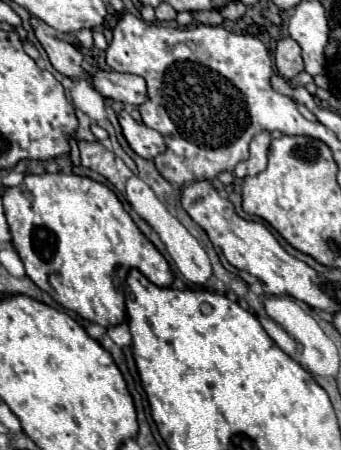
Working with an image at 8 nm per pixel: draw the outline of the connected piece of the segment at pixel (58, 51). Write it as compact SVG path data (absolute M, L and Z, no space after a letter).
M32 17L32 27L34 27L34 33L36 33L38 41L46 49L46 53L50 57L50 63L54 65L54 69L58 73L62 73L66 77L78 77L78 79L90 81L90 73L82 67L84 57L78 49L74 49L70 43L64 43L60 39L52 37L48 33L48 29L44 27L44 23L34 19L34 17Z

